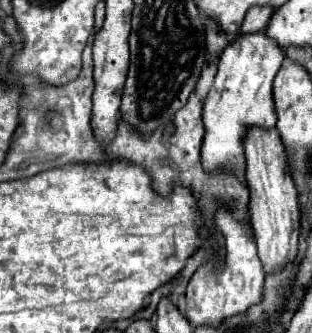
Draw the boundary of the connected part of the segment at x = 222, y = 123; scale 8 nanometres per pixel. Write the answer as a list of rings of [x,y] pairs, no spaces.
[[[264,32],[242,34],[236,42],[228,44],[218,58],[218,74],[214,84],[204,100],[202,122],[204,122],[204,140],[202,140],[202,166],[204,172],[230,174],[236,176],[246,186],[246,158],[244,158],[244,134],[252,126],[272,130],[276,124],[276,114],[272,106],[272,80],[284,60],[284,50],[276,46]]]

